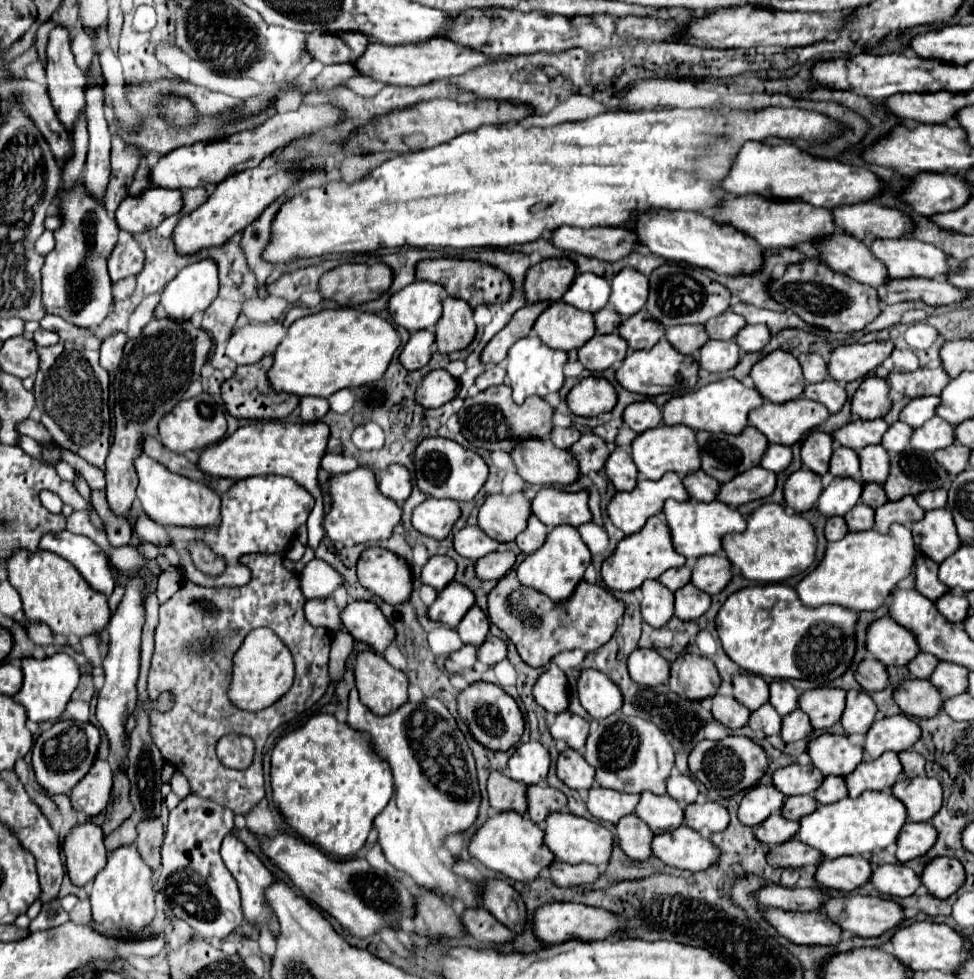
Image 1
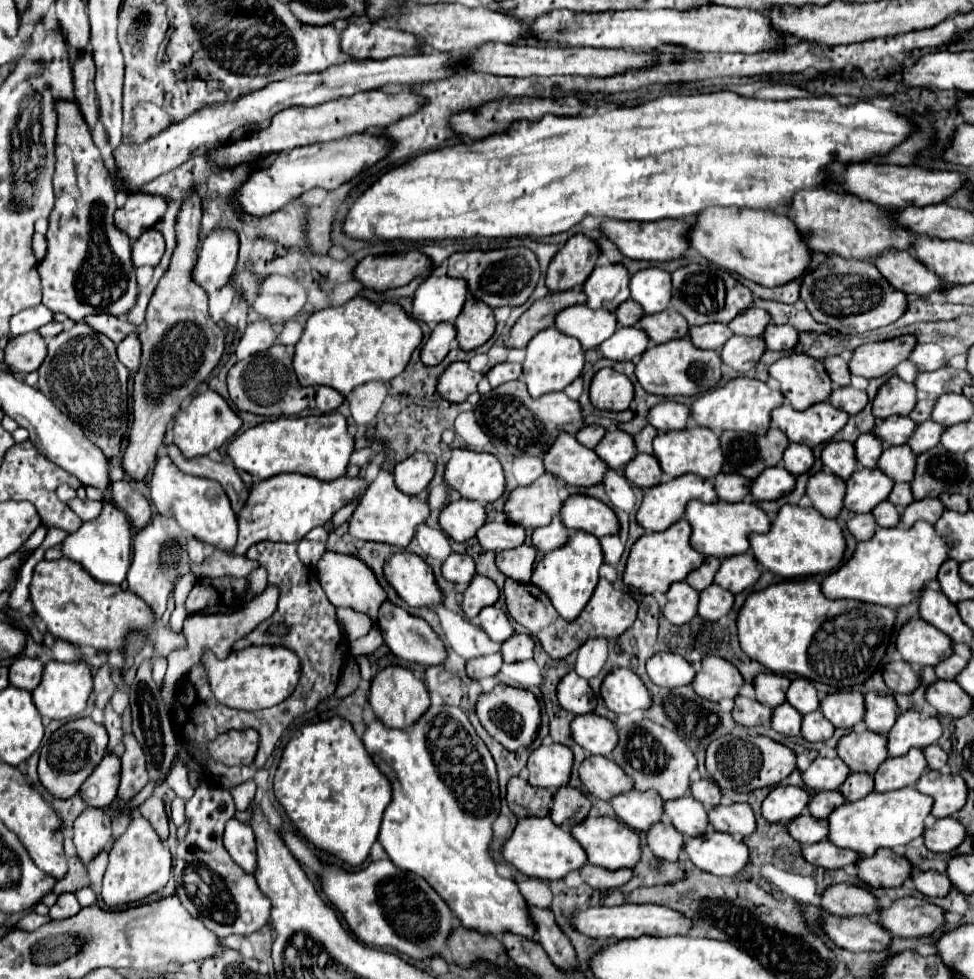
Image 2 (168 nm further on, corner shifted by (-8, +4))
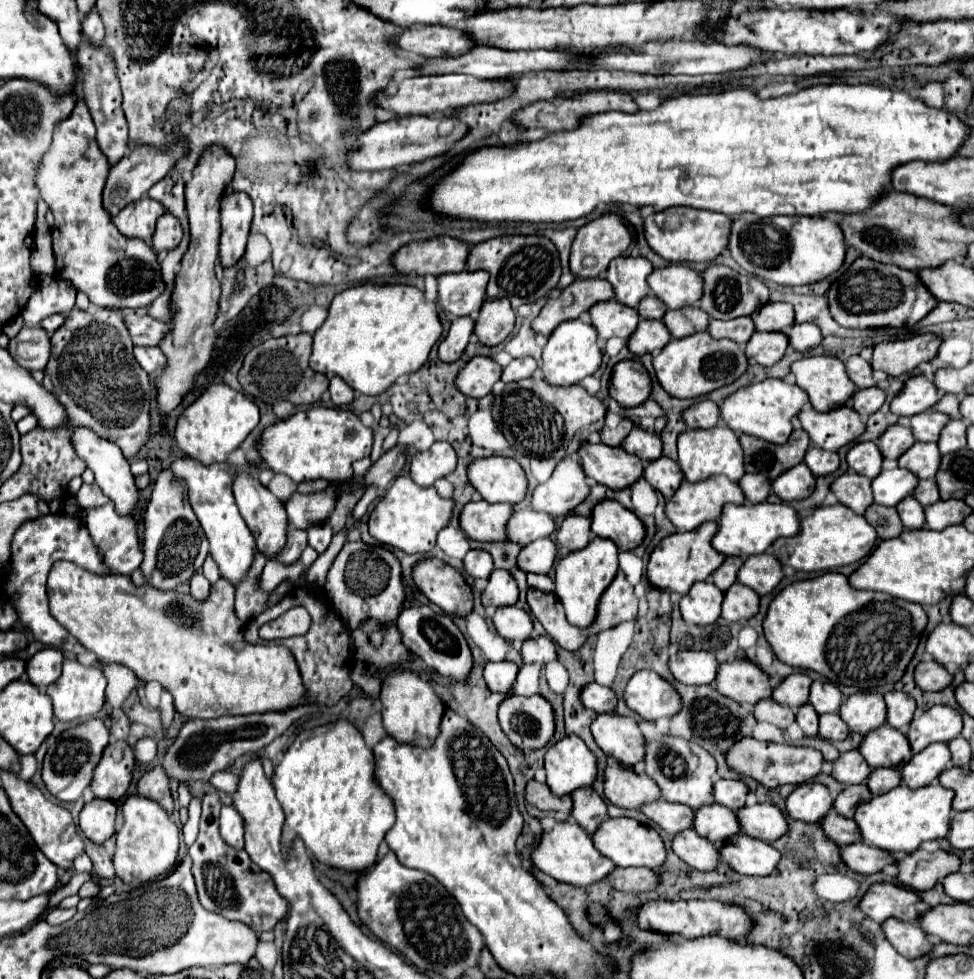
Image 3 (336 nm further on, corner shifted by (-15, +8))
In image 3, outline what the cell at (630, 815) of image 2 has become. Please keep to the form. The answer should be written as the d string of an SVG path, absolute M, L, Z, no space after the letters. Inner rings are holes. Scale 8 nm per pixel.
M656 800L652 804L646 804L642 810L650 820L654 820L662 830L666 830L670 836L680 834L682 830L692 828L694 824L694 810L684 804L672 804L666 800Z

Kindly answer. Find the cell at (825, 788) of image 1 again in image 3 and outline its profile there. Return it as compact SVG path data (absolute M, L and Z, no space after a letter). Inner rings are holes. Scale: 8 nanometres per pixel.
M876 768L866 784L872 790L872 794L876 796L876 794L884 794L884 792L900 786L900 782L902 782L902 776L896 768Z

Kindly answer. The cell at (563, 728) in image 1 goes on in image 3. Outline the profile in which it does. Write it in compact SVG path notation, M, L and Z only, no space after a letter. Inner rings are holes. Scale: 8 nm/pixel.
M600 714L592 722L592 734L604 754L624 766L636 766L644 760L644 736L634 718Z

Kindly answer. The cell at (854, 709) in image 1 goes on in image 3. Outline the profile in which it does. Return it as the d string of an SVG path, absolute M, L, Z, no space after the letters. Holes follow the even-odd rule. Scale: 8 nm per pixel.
M888 692L884 700L888 706L888 724L900 732L906 732L916 710L912 696L908 696L906 692Z

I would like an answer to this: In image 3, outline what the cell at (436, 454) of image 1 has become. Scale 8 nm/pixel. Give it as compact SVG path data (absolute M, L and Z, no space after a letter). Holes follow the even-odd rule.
M482 458L468 468L472 486L488 502L518 504L528 492L528 480L522 466L514 458Z

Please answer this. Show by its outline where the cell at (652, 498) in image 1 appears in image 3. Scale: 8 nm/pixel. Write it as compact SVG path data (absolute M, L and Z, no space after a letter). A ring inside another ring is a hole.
M714 476L696 484L684 480L680 484L680 490L676 490L676 494L666 500L666 516L672 520L672 524L678 530L686 532L686 530L696 530L704 522L718 522L722 516L724 504L744 504L744 502L746 502L746 496L742 488L736 482L728 480L726 476Z

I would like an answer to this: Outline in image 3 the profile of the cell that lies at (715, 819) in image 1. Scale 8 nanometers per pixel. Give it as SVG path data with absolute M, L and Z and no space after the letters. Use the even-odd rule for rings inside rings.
M766 802L766 804L744 806L736 814L740 816L744 834L748 834L752 838L758 838L764 842L774 842L788 832L786 814L774 804Z

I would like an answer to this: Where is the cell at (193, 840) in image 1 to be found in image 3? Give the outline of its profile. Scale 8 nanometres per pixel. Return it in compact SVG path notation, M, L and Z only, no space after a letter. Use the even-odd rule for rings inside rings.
M214 792L202 798L202 818L200 818L200 834L198 840L188 848L188 854L194 860L192 872L198 886L198 896L204 908L216 912L228 920L238 920L248 924L254 932L272 930L286 914L288 902L278 894L272 876L256 866L244 850L236 850L228 846L218 830L220 816L220 800Z

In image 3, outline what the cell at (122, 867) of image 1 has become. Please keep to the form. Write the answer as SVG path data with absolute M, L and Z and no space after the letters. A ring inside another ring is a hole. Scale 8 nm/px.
M136 794L122 804L122 816L124 824L116 832L116 852L112 858L116 874L126 884L164 878L178 856L178 828L170 814L154 800Z

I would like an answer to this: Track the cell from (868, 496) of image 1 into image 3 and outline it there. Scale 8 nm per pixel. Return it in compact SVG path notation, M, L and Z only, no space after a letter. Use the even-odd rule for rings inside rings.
M920 480L920 488L916 488L914 496L916 496L916 500L920 500L920 504L924 504L924 506L936 504L936 502L940 500L940 492L938 492L936 480Z

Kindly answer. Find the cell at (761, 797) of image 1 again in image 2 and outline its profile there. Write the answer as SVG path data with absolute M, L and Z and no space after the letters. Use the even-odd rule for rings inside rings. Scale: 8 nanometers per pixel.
M775 786L761 804L761 814L769 822L789 822L799 816L809 802L809 794L799 786Z

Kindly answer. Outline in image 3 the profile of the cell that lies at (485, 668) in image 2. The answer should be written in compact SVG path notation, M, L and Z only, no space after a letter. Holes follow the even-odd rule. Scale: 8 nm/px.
M488 662L484 668L484 680L492 692L510 694L516 682L518 666L514 662Z

